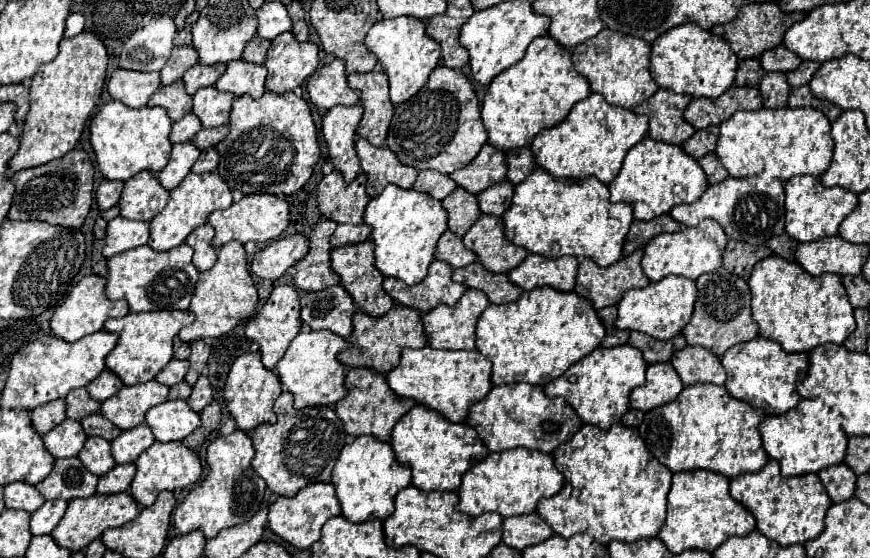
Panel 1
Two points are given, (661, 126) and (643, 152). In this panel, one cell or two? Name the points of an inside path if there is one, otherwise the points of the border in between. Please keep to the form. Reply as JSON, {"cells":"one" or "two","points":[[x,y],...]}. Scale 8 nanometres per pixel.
{"cells":"two","points":[[648,137],[653,138],[653,140],[668,142],[669,144],[682,145]]}

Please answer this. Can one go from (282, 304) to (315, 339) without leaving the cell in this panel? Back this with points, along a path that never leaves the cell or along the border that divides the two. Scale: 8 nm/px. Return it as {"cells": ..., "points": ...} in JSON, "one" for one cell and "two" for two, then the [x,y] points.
{"cells":"two","points":[[275,370],[279,360],[283,358],[295,336],[305,328]]}

